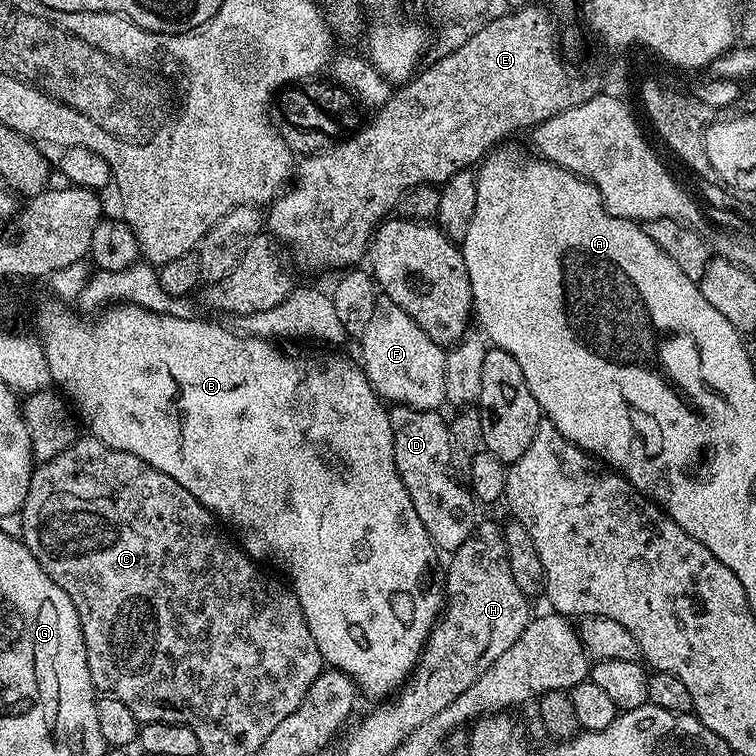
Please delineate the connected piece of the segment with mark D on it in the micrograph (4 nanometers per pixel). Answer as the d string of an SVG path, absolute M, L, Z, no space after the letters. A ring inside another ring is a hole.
M404 404L395 405L389 411L390 426L394 434L394 462L406 490L410 494L410 502L414 502L414 510L418 510L418 518L422 518L422 526L426 526L426 534L430 534L433 544L441 553L451 554L471 538L476 530L477 501L471 491L463 483L455 480L453 469L450 467L450 434L448 420L440 417L436 410L426 408L407 408Z

